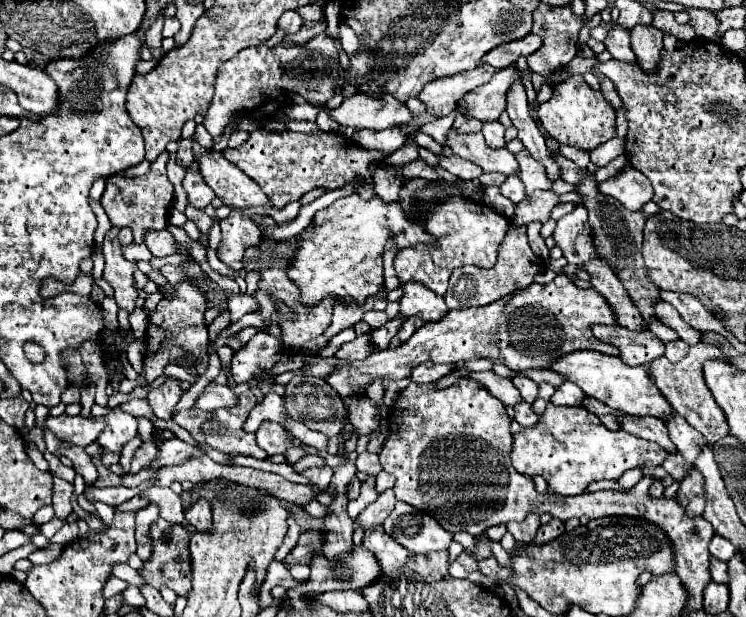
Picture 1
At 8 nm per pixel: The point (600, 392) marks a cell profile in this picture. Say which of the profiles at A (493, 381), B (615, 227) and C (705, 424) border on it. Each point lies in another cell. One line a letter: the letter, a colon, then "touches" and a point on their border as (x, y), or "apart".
A: apart
B: apart
C: touches (658, 389)

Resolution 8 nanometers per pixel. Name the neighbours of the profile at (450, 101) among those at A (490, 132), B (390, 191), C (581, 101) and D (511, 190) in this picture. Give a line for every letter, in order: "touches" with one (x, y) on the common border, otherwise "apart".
A: apart
B: apart
C: apart
D: apart

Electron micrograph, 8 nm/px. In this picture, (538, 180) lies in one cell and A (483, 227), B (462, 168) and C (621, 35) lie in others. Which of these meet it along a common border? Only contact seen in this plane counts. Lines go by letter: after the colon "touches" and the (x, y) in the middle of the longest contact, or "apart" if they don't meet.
A: apart
B: apart
C: apart

